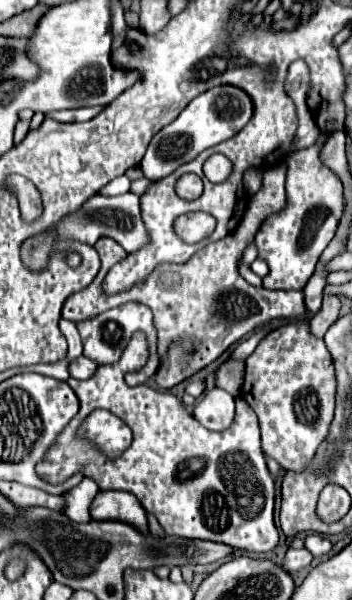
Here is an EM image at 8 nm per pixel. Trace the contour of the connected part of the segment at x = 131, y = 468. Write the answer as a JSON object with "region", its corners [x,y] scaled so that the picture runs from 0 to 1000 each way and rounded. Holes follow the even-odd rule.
{"region":[[[332,607],[281,610],[270,627],[253,633],[196,630],[196,643],[213,650],[230,680],[219,693],[173,720],[156,743],[145,743],[128,763],[105,773],[111,793],[122,793],[145,807],[168,807],[190,800],[213,787],[213,780],[224,780],[236,783],[241,793],[259,793],[287,817],[355,817],[384,823],[389,833],[406,840],[406,847],[452,867],[457,880],[480,893],[628,903],[656,913],[696,917],[707,923],[770,920],[787,910],[793,893],[776,873],[781,803],[759,783],[753,760],[741,750],[730,690],[713,683],[713,677],[702,677],[702,670],[690,670],[690,663],[673,663],[673,687],[656,713],[645,713],[639,720],[599,720],[582,717],[582,710],[571,710],[554,700],[554,693],[526,680],[526,673],[486,653],[446,653],[412,640],[384,647],[361,643]],[[276,680],[321,687],[378,717],[378,740],[327,767],[304,763],[270,740],[247,733],[219,737],[219,730],[230,730],[224,727],[230,703]]]}

